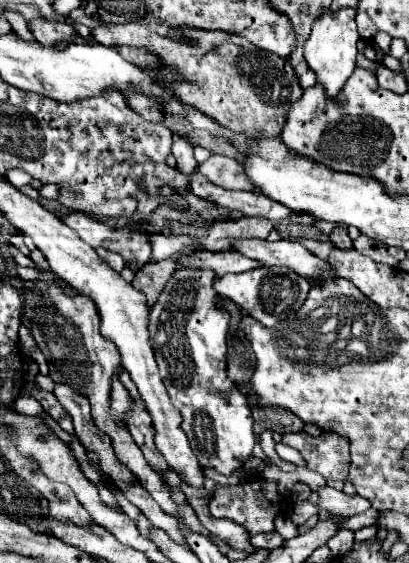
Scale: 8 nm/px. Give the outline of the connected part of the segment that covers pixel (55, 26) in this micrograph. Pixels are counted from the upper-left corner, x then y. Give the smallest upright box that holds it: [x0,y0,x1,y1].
[28,18,98,46]

